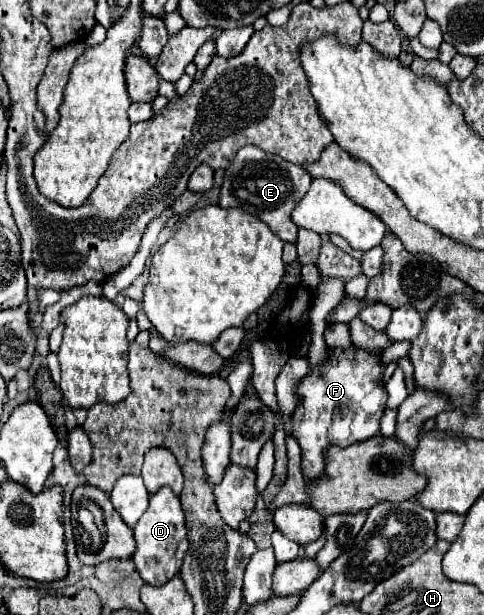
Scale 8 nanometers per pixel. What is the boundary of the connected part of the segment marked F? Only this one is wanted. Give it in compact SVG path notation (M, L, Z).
M358 346L344 348L338 362L322 374L318 368L310 368L302 378L302 384L298 384L298 408L292 412L290 436L296 438L302 448L302 474L308 482L324 474L326 450L330 446L350 446L378 434L388 400L382 378L382 352L366 352Z

